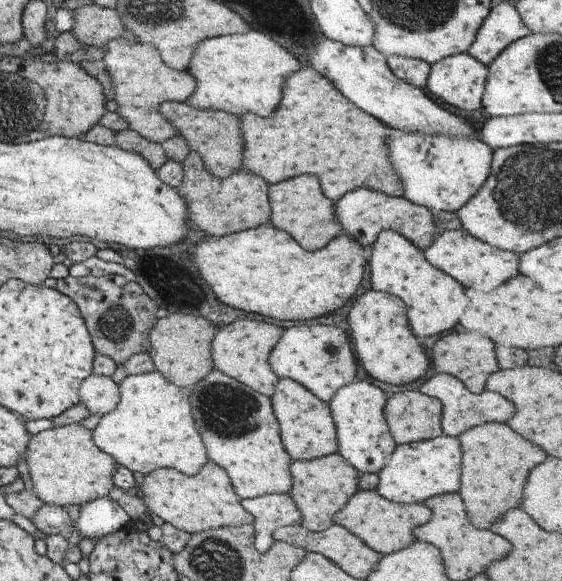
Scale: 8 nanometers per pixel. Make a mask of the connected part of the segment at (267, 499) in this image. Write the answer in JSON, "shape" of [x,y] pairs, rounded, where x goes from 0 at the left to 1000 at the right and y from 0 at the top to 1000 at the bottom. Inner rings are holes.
{"shape":[[[484,849],[431,859],[431,871],[452,890],[454,941],[472,952],[491,933],[486,919],[498,907],[536,902],[539,892],[516,849]]]}

